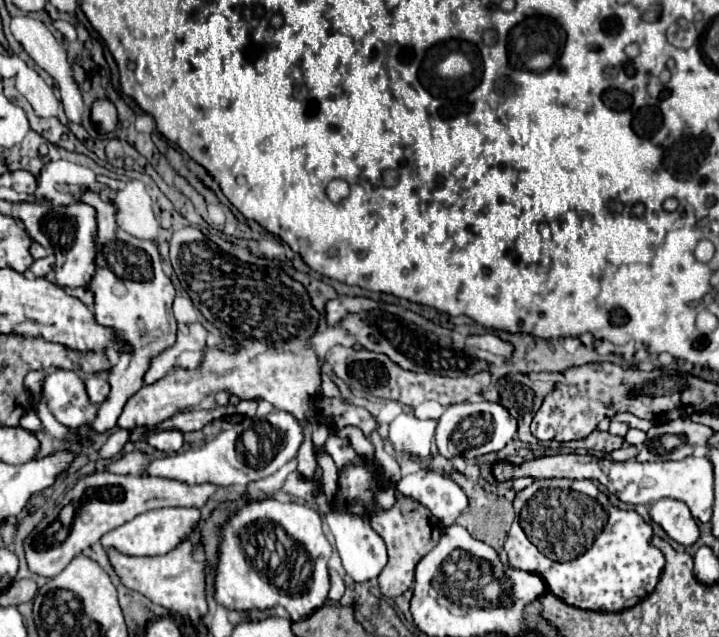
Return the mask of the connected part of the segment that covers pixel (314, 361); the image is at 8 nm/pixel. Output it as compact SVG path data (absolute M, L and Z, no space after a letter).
M192 225L174 231L170 261L194 305L198 305L200 313L212 321L222 335L236 339L236 349L230 353L206 347L196 369L174 367L156 383L140 387L124 405L118 427L134 429L140 425L158 425L184 409L198 407L206 395L216 391L228 391L240 399L266 399L276 409L290 411L302 423L304 443L298 451L298 471L304 477L318 477L320 467L314 457L310 441L312 429L306 421L306 411L322 383L320 359L310 345L310 339L318 329L320 313L314 309L306 287L288 277L272 259L258 259L254 263L240 261L222 251Z

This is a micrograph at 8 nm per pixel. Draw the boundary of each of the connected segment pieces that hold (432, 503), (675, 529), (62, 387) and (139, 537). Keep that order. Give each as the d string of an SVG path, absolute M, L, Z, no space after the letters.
M418 471L398 481L398 491L426 505L444 527L456 523L462 511L468 507L466 493L446 475L432 471Z
M664 498L650 507L652 519L662 525L662 529L674 541L682 545L694 545L700 539L698 523L692 519L690 509L678 500Z
M58 369L44 379L42 395L54 417L72 429L92 423L98 405L88 399L84 381L76 371Z
M172 507L172 509L156 509L138 515L136 519L124 523L122 527L110 531L100 539L104 547L116 547L126 555L164 555L172 551L186 535L190 535L202 519L200 509L186 509L186 507Z

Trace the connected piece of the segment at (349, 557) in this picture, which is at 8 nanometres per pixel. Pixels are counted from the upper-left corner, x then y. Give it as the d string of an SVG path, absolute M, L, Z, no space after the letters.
M328 507L326 523L328 523L328 527L330 527L332 535L334 535L336 549L340 553L340 559L342 559L342 565L344 565L346 573L356 583L376 579L380 575L380 571L384 569L384 565L388 563L388 557L386 557L384 539L370 527L368 519L360 517L356 513L348 513L344 509L338 509L338 507Z

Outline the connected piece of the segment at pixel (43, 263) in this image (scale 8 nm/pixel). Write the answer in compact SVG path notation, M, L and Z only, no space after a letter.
M52 255L34 261L34 265L30 267L30 271L32 271L36 277L46 277L52 269L54 269L54 257L52 257Z

